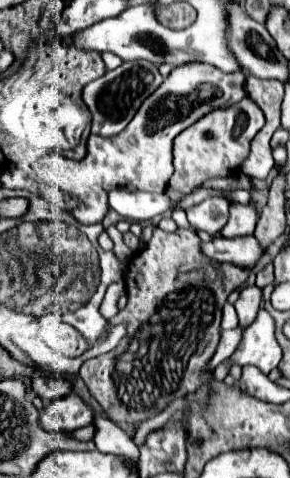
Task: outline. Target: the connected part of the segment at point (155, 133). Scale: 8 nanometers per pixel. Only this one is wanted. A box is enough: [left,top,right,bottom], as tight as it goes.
[36,63,246,225]

